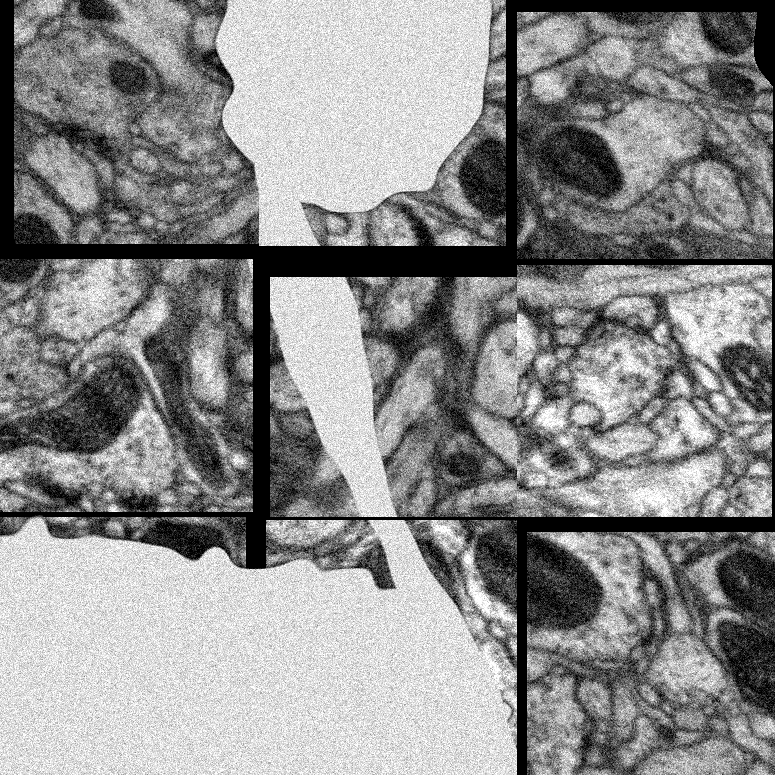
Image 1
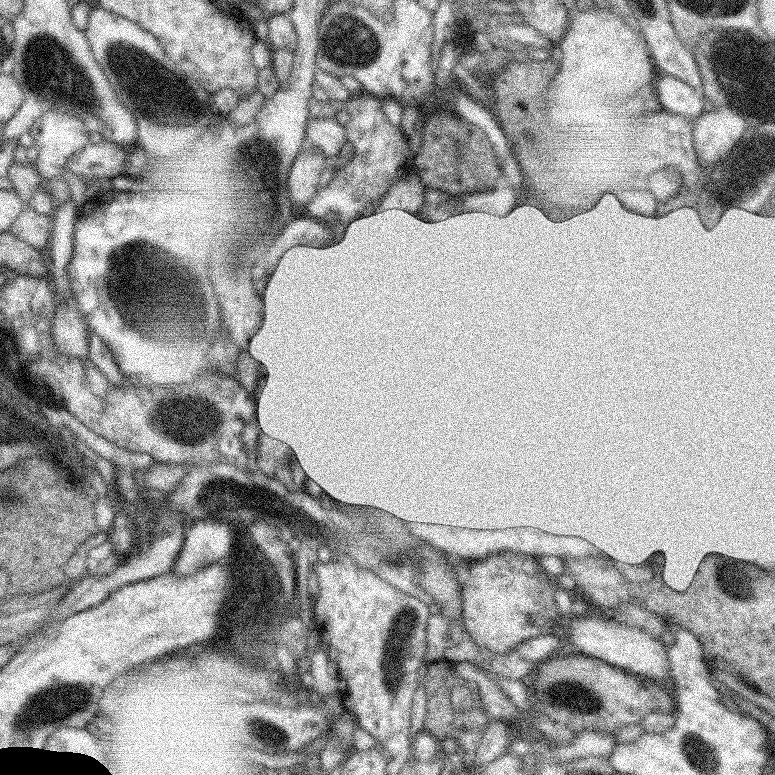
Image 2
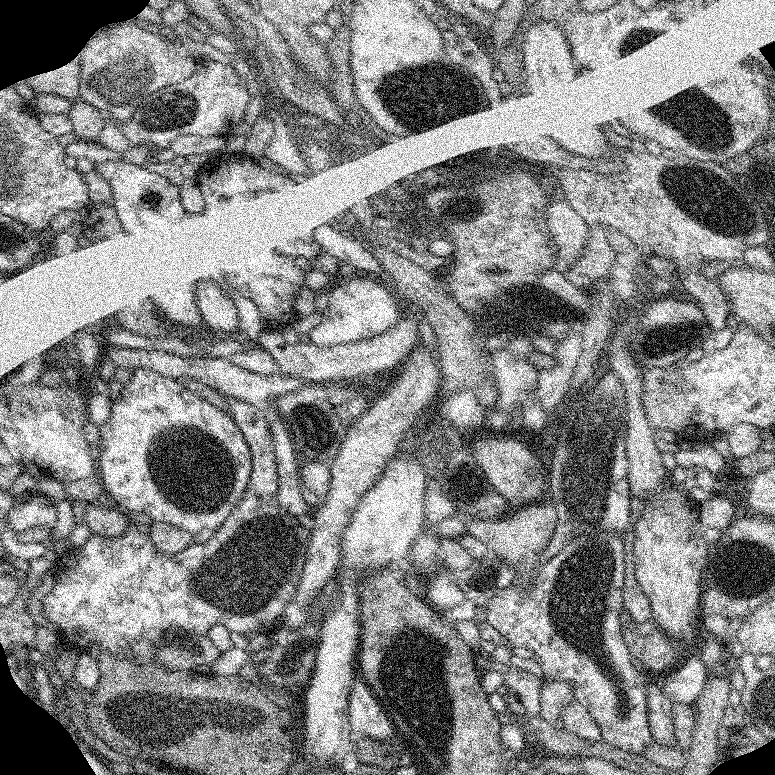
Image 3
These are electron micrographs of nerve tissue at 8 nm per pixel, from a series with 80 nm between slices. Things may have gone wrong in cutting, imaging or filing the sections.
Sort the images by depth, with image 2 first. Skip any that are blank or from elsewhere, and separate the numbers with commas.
2, 1, 3

